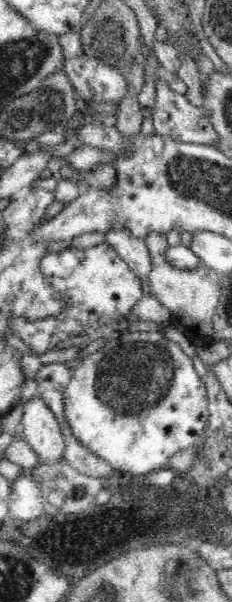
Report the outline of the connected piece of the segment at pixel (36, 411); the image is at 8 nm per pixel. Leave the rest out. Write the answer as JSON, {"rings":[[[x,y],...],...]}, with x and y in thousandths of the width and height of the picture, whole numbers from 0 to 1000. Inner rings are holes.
{"rings":[[[164,658],[108,671],[82,713],[99,714],[108,733],[164,756],[172,772],[276,764],[280,733],[263,708],[207,673]]]}

